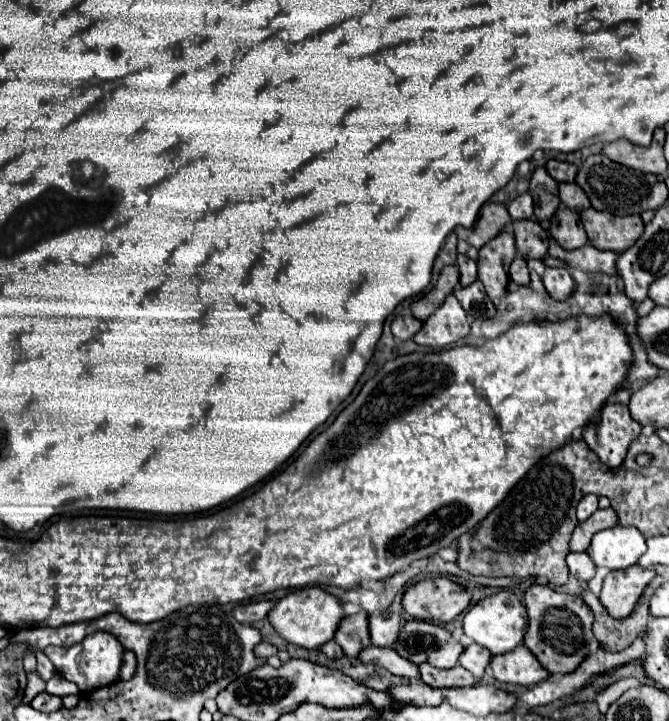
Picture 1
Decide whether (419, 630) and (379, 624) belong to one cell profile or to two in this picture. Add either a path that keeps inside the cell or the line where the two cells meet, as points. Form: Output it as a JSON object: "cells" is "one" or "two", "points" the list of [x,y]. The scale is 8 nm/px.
{"cells":"two","points":[[393,647],[396,644],[396,641],[398,640],[400,629],[405,625],[406,619]]}

